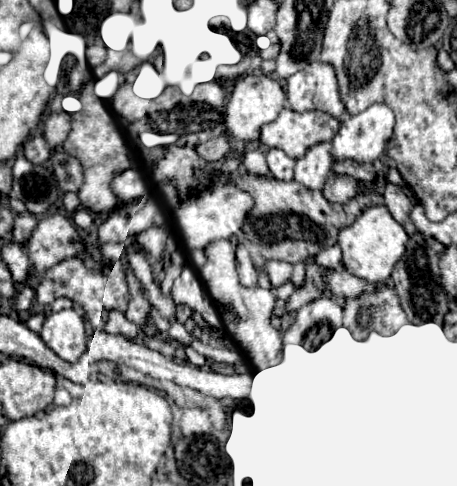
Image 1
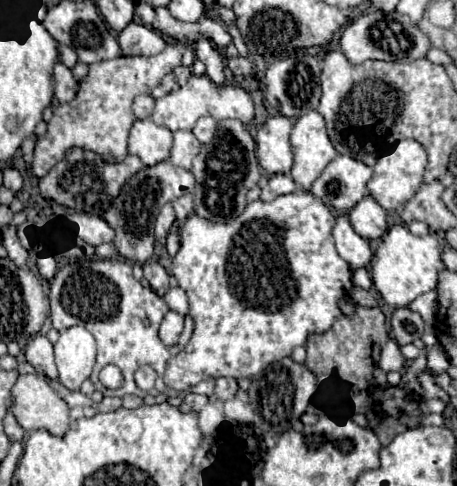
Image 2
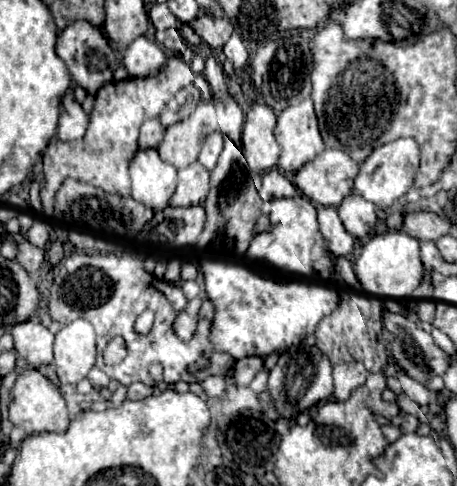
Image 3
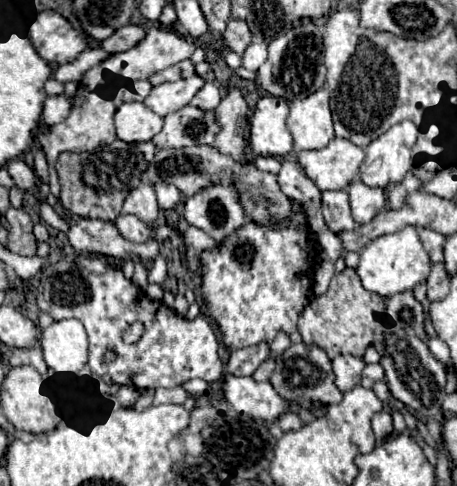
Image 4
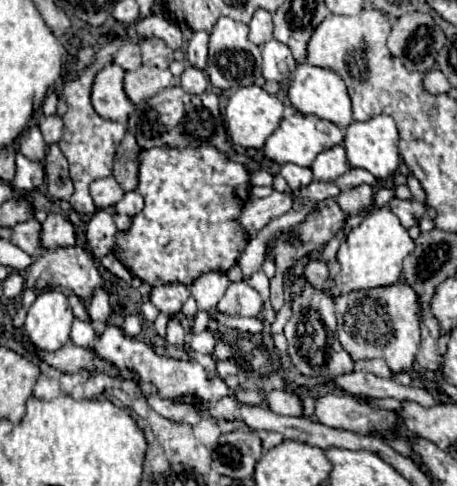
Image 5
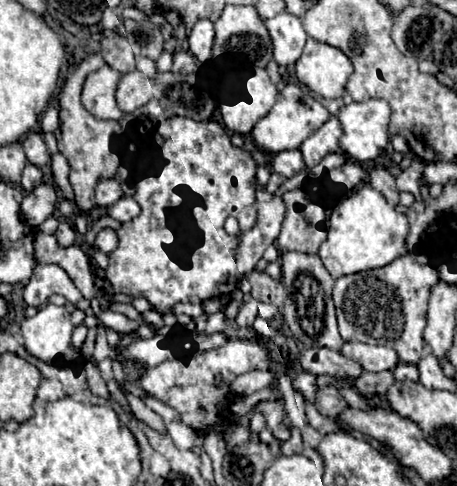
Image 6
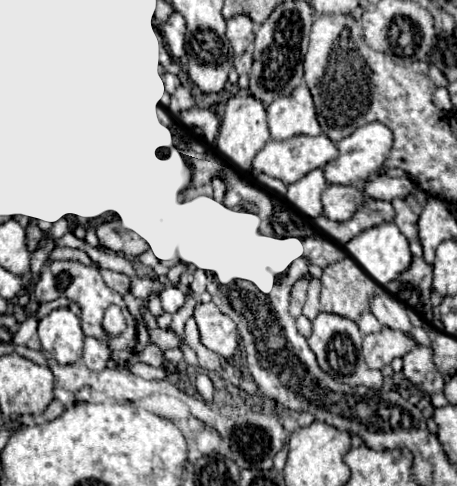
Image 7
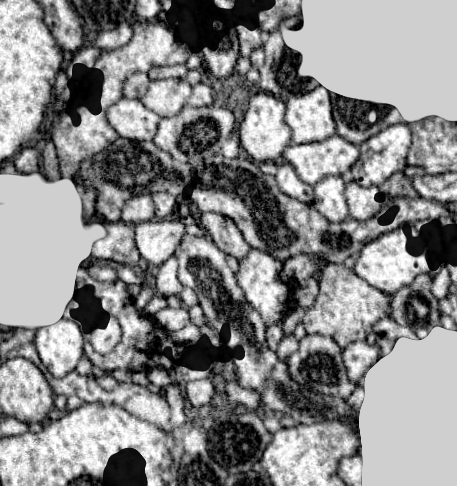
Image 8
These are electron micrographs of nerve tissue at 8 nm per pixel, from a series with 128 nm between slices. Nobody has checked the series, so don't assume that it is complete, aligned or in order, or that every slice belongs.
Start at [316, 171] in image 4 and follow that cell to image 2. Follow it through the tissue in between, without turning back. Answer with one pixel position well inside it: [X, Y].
[343, 185]

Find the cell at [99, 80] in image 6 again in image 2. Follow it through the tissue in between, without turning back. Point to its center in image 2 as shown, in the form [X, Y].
[151, 142]

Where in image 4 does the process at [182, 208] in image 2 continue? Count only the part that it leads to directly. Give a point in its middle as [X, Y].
[167, 196]

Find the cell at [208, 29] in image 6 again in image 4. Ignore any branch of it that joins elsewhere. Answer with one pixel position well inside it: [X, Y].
[190, 12]

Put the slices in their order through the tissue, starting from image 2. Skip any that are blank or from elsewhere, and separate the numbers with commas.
2, 3, 4, 8, 7, 1, 5, 6

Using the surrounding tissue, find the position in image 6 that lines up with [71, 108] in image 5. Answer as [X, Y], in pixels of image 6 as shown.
[73, 118]

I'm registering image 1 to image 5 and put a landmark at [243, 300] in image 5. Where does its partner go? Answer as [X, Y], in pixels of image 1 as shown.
[243, 293]

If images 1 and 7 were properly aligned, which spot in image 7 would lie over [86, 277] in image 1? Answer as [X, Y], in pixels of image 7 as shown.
[84, 270]

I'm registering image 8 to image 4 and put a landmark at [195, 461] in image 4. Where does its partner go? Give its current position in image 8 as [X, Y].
[200, 462]

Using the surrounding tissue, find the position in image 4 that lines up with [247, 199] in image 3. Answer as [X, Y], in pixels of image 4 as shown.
[245, 157]

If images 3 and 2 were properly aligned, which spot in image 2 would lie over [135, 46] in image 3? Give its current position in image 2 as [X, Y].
[121, 25]

